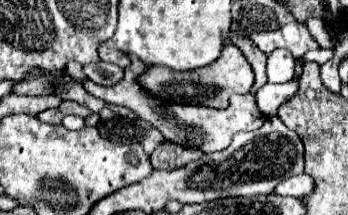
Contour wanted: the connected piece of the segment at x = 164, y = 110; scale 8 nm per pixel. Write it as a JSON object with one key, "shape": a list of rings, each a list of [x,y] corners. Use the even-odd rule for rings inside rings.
{"shape":[[[129,56],[131,58],[131,66],[125,68],[125,76],[119,84],[115,86],[99,86],[91,80],[75,80],[71,78],[67,72],[43,72],[43,70],[31,70],[27,74],[25,80],[45,80],[53,86],[57,84],[67,84],[67,82],[79,82],[89,94],[93,94],[95,98],[101,98],[109,104],[121,104],[121,106],[127,106],[131,110],[135,110],[139,114],[139,118],[151,122],[167,140],[179,144],[179,146],[187,146],[187,148],[199,148],[201,152],[209,154],[209,152],[219,152],[219,150],[225,150],[229,144],[231,144],[231,138],[235,132],[241,132],[241,130],[257,130],[263,126],[265,122],[265,116],[259,112],[257,104],[255,104],[255,96],[253,94],[245,94],[245,96],[233,96],[229,108],[225,110],[215,110],[215,108],[205,108],[205,106],[179,106],[179,104],[159,104],[155,98],[147,96],[139,84],[137,84],[137,76],[147,68],[141,60],[137,60],[135,56]]]}

